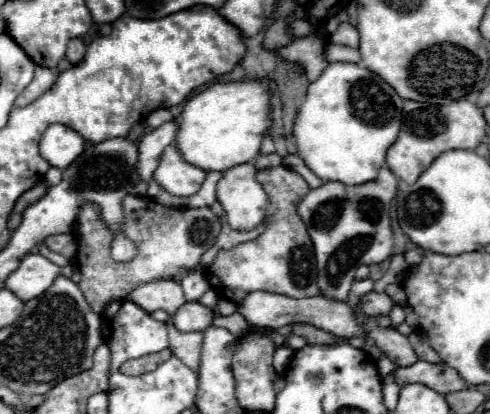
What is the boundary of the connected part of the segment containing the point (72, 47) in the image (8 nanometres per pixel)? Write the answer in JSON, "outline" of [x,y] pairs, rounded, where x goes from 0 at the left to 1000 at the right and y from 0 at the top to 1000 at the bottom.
{"outline":[[[147,94],[139,104],[139,123],[135,123],[135,138],[143,152],[159,152],[167,138],[171,138],[171,123],[176,123],[176,109],[167,94]]]}

